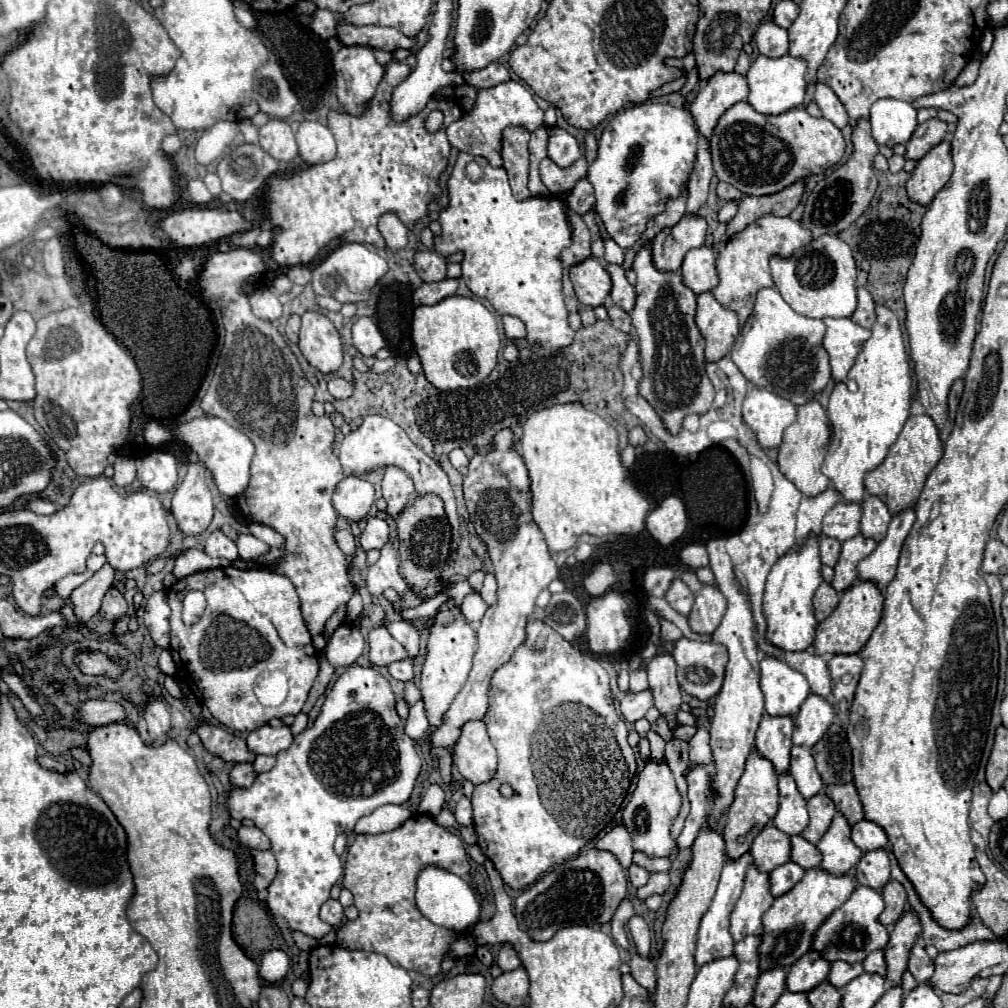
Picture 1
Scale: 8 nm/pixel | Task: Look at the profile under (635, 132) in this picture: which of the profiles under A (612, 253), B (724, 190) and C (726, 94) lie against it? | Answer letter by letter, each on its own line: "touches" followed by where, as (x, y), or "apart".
A: touches (617, 244)
B: apart
C: touches (693, 120)

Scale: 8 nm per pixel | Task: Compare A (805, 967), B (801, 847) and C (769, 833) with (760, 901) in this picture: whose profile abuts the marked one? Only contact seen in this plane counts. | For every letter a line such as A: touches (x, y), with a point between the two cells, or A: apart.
A: apart
B: apart
C: touches (759, 869)

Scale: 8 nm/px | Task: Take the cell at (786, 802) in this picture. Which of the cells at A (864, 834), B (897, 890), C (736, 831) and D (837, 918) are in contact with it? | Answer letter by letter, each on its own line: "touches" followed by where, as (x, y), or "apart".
A: apart
B: apart
C: touches (778, 798)
D: apart

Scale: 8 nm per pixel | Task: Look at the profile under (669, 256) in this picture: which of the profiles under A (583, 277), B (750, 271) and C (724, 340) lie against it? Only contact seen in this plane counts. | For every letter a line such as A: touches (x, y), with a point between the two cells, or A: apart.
A: apart
B: apart
C: apart

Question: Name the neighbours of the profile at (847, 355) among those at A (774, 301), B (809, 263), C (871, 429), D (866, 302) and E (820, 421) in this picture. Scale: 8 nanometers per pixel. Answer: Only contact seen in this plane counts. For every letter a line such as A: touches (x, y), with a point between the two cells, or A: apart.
A: touches (825, 348)
B: touches (836, 317)
C: touches (851, 367)
D: touches (858, 324)
E: apart

